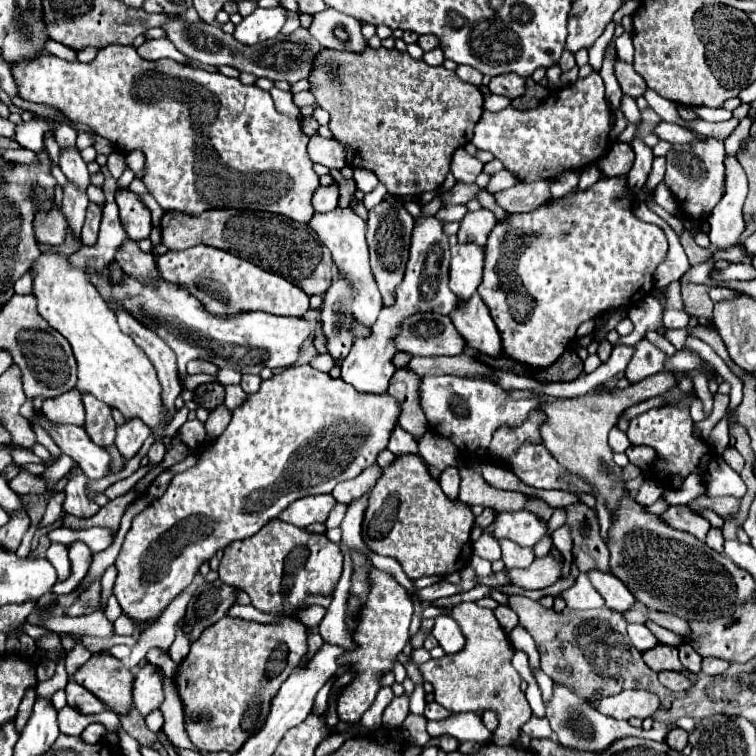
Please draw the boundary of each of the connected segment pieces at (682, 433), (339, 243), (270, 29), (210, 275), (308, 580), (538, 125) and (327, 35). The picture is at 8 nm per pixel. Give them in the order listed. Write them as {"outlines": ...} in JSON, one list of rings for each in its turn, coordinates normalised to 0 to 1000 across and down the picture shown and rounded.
{"outlines":[[[[907,536],[860,541],[833,557],[828,575],[836,589],[857,589],[857,591],[868,594],[870,604],[860,623],[870,634],[889,631],[894,626],[899,626],[902,631],[907,631],[910,626],[923,626],[926,631],[931,631],[934,615],[942,607],[942,597],[939,597],[937,586],[915,578],[915,552],[913,552],[913,544]]],[[[444,274],[442,279],[434,279],[434,282],[415,282],[407,298],[421,308],[423,319],[437,329],[444,356],[463,374],[468,419],[487,433],[495,430],[495,422],[500,419],[500,411],[505,409],[505,393],[503,393],[500,377],[495,374],[495,364],[489,356],[489,332],[487,332],[487,321],[484,321],[484,295],[466,276]]],[[[373,7],[357,12],[341,9],[336,17],[323,22],[317,33],[312,33],[310,49],[323,60],[339,60],[352,52],[362,52],[373,41],[378,22],[381,12],[376,12]]],[[[259,324],[243,332],[222,332],[209,340],[212,364],[225,374],[238,374],[259,390],[275,411],[286,417],[310,417],[315,411],[354,411],[360,417],[399,419],[407,411],[407,390],[384,372],[354,361],[294,329]]],[[[370,687],[352,692],[336,713],[304,718],[296,726],[288,753],[291,769],[323,774],[333,792],[331,800],[347,811],[368,813],[368,821],[352,827],[325,819],[291,819],[283,829],[267,835],[249,869],[235,880],[230,901],[243,943],[278,946],[272,956],[243,956],[251,980],[265,993],[312,996],[347,962],[368,909],[407,864],[407,829],[392,811],[407,803],[402,798],[407,787],[442,787],[452,763],[452,745],[455,737],[447,718]]],[[[783,97],[765,104],[759,112],[741,118],[709,144],[685,147],[680,142],[669,142],[656,149],[640,144],[630,163],[624,189],[632,197],[648,200],[667,216],[667,224],[680,229],[690,242],[730,237],[738,229],[770,224],[796,208],[796,197],[802,197],[807,179],[810,147],[799,118],[794,97]]],[[[429,12],[415,20],[410,46],[434,65],[479,67],[484,52],[476,44],[476,28],[442,12]]]]}

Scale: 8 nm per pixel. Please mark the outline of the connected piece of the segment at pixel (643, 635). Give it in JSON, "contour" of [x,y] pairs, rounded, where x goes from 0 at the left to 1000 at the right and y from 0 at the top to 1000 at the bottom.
{"contour":[[[833,824],[831,827],[831,843],[836,848],[836,853],[844,858],[844,861],[854,861],[854,858],[862,858],[870,845],[852,829],[852,827],[844,827],[844,824]]]}

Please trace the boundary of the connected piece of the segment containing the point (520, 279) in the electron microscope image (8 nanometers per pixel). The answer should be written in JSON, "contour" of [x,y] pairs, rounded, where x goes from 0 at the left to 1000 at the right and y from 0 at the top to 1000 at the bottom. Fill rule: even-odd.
{"contour":[[[796,231],[783,247],[778,247],[772,253],[762,250],[741,263],[728,263],[728,269],[717,269],[717,274],[709,274],[706,279],[698,279],[698,282],[672,282],[669,290],[659,292],[656,300],[648,306],[640,335],[643,335],[640,337],[640,366],[632,380],[632,388],[635,388],[638,398],[646,403],[648,417],[664,443],[664,459],[669,462],[669,470],[704,488],[720,488],[720,485],[730,483],[757,456],[754,451],[762,446],[762,435],[772,425],[786,422],[788,417],[794,417],[796,411],[804,411],[804,409],[817,409],[823,403],[836,406],[839,401],[844,401],[847,396],[852,396],[854,390],[862,388],[865,358],[884,337],[884,316],[881,316],[881,308],[876,306],[876,300],[852,295],[839,284],[839,255],[833,247],[828,247],[828,231],[817,231],[817,234]]]}

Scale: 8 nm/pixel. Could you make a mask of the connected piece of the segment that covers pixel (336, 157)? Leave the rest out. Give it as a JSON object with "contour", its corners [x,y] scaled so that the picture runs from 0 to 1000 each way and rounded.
{"contour":[[[415,176],[409,184],[407,205],[415,216],[426,216],[442,224],[452,224],[458,218],[452,194],[442,184],[431,184],[421,176]]]}

